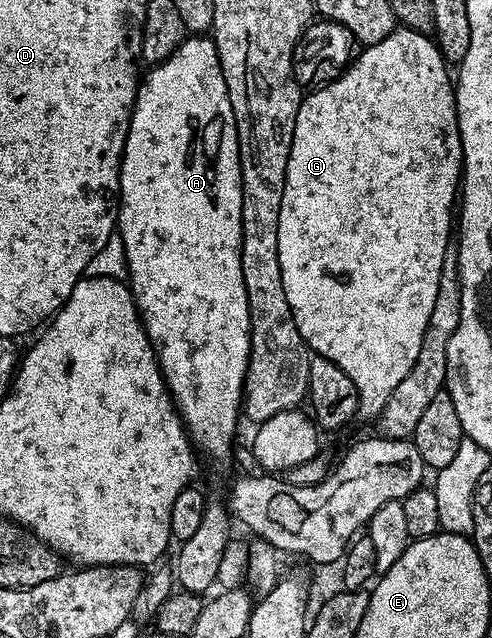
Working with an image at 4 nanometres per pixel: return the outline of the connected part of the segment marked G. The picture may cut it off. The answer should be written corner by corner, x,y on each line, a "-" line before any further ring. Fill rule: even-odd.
395,27
394,31
382,40
365,45
337,80
313,89
303,99
296,114
278,227
278,253
284,294
288,298
296,330
300,330
306,347
313,355
336,362
336,366
340,366
340,370
344,370
344,374
348,374
348,378
356,382
359,413
382,412
384,402
388,402
392,390
400,386
404,374
412,370
412,362
416,362
420,354
420,342
424,339
424,330
428,330
428,317
432,315
432,305
436,303
436,290
440,290
440,270
444,266
444,254
452,244
450,211
453,208
455,211
461,178
462,143
458,133
458,108
454,105
452,72
437,43
431,37
411,28

